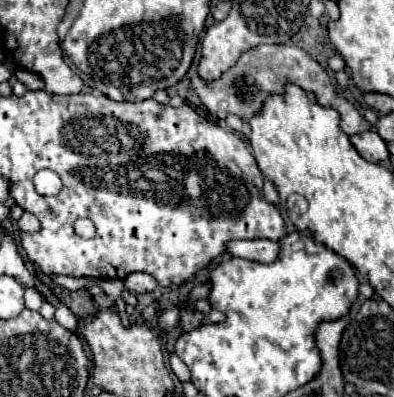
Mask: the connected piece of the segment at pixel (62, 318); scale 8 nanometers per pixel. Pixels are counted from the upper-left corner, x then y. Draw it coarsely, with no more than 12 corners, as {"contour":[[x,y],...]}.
{"contour":[[48,296],[56,308],[56,322],[78,332],[78,318],[56,296]]}

